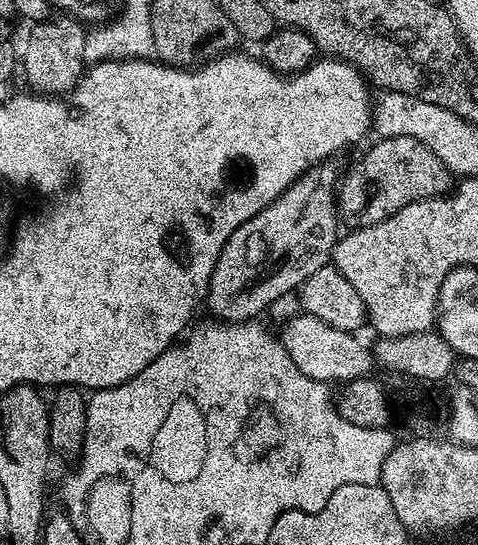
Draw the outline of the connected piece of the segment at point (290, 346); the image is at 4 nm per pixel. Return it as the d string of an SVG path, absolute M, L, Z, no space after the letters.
M301 313L290 322L281 324L280 342L282 348L290 355L290 360L308 377L327 385L345 385L351 379L360 379L371 374L370 367L375 366L374 357L369 346L358 340L357 334L341 331L318 317Z

